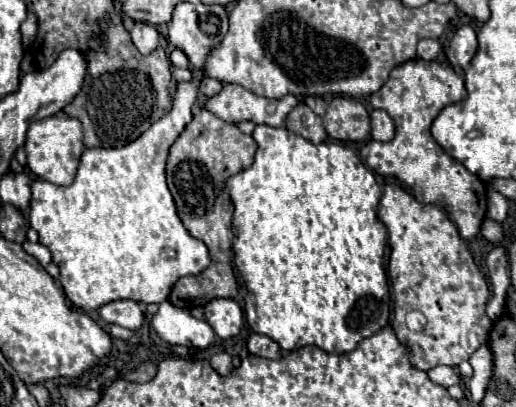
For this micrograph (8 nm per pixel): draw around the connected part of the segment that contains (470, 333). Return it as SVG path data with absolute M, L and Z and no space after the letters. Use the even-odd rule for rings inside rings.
M386 183L378 219L388 229L392 249L387 269L394 299L392 329L398 341L410 347L410 363L428 371L436 365L454 367L470 359L488 341L492 319L486 315L486 303L490 293L458 229L442 209L418 203L400 183Z

